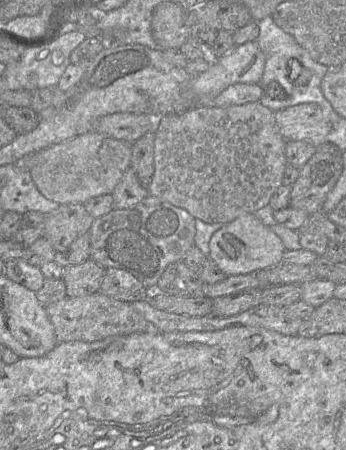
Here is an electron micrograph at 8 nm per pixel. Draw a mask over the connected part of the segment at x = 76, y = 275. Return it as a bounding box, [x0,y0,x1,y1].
[62,258,105,297]

